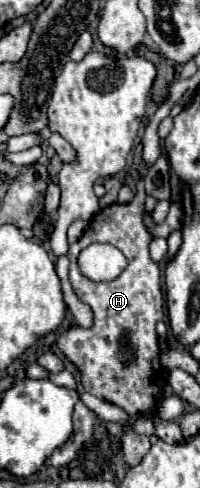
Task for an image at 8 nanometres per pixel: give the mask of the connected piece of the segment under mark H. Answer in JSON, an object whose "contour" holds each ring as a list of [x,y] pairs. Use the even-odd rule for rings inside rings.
{"contour":[[[144,175],[136,181],[136,197],[138,203],[118,204],[113,203],[100,211],[90,223],[84,235],[70,245],[68,259],[70,259],[70,283],[74,287],[74,293],[92,307],[94,311],[94,325],[90,329],[70,327],[70,331],[62,333],[58,339],[58,349],[64,353],[64,357],[76,365],[80,371],[80,383],[84,391],[90,395],[104,399],[112,405],[118,405],[124,409],[130,419],[126,423],[108,423],[102,421],[102,425],[116,435],[122,441],[122,453],[126,467],[136,467],[142,461],[142,455],[150,449],[150,441],[144,435],[138,435],[134,431],[134,423],[140,417],[150,417],[158,411],[158,401],[164,395],[164,385],[168,381],[168,371],[160,363],[160,343],[156,333],[156,323],[164,317],[164,299],[160,289],[160,269],[148,255],[148,243],[152,235],[142,225],[142,197],[144,197]],[[96,231],[100,233],[114,233],[114,237],[96,237]],[[92,243],[110,243],[118,247],[124,257],[128,259],[126,271],[114,281],[92,281],[84,277],[78,269],[78,255],[82,249],[86,249]]]}

